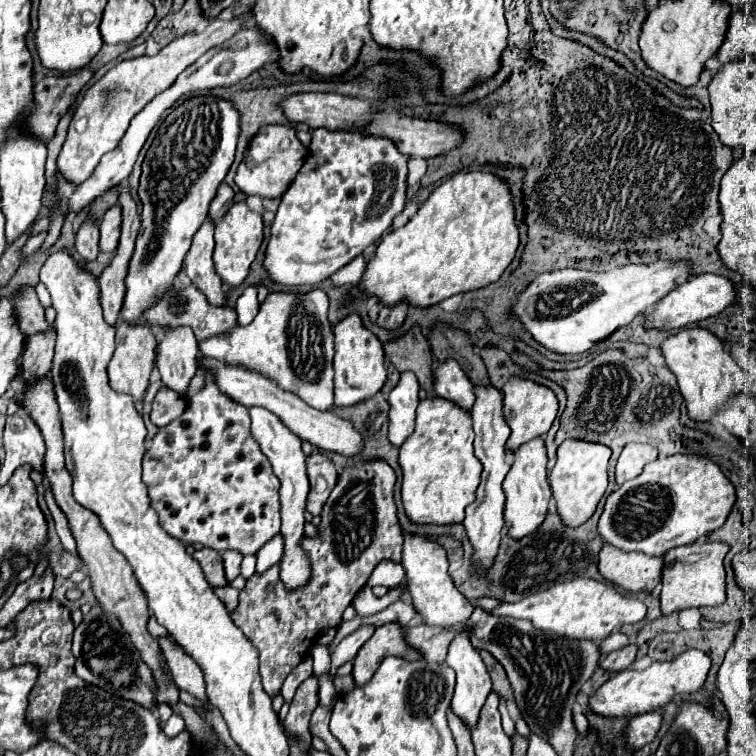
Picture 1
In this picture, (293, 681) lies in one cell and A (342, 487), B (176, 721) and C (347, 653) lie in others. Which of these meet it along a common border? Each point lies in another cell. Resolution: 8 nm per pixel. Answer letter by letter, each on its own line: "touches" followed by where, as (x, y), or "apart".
A: touches (289, 673)
B: apart
C: apart

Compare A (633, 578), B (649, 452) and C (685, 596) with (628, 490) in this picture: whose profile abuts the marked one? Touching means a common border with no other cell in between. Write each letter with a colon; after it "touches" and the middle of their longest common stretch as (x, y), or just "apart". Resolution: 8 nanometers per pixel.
A: touches (632, 550)
B: touches (640, 472)
C: touches (683, 545)

